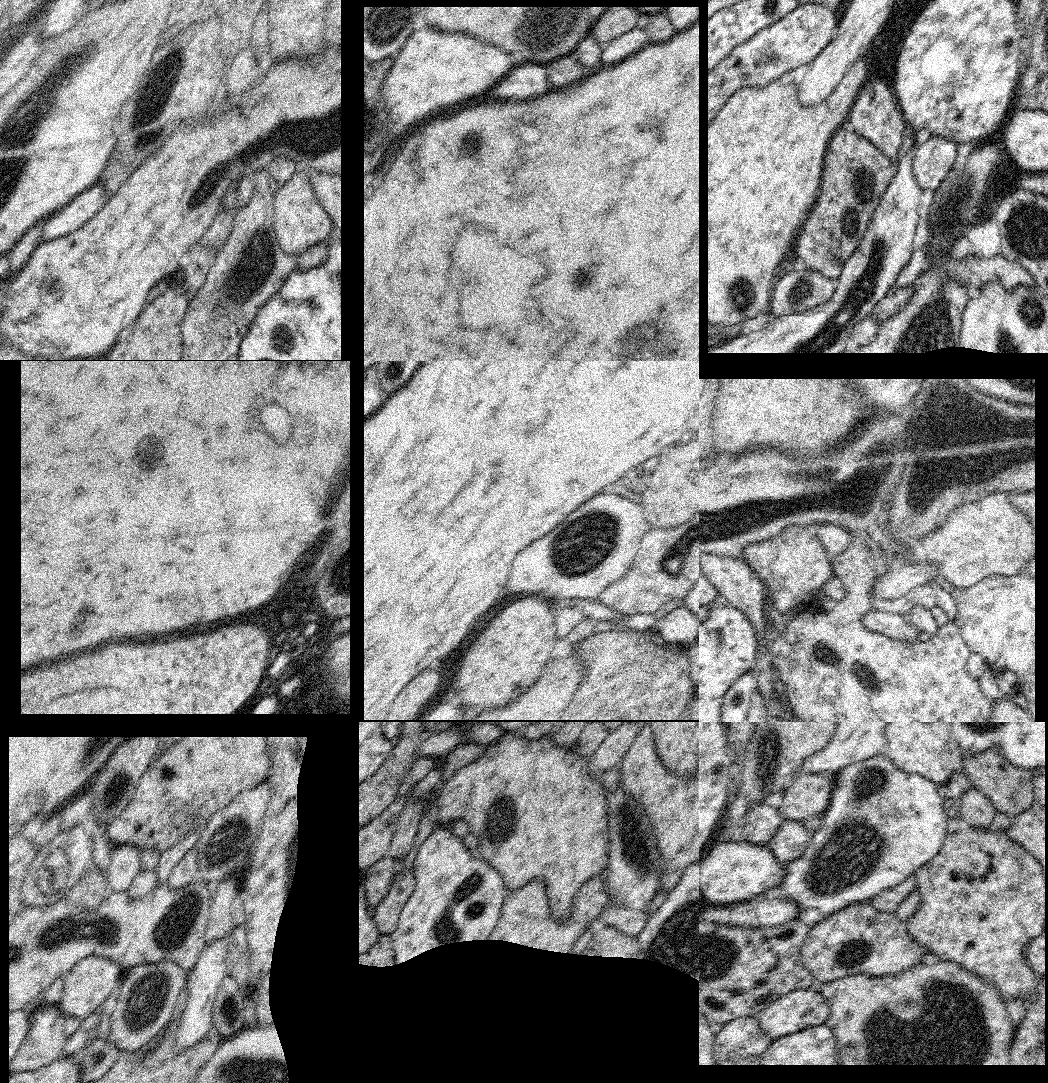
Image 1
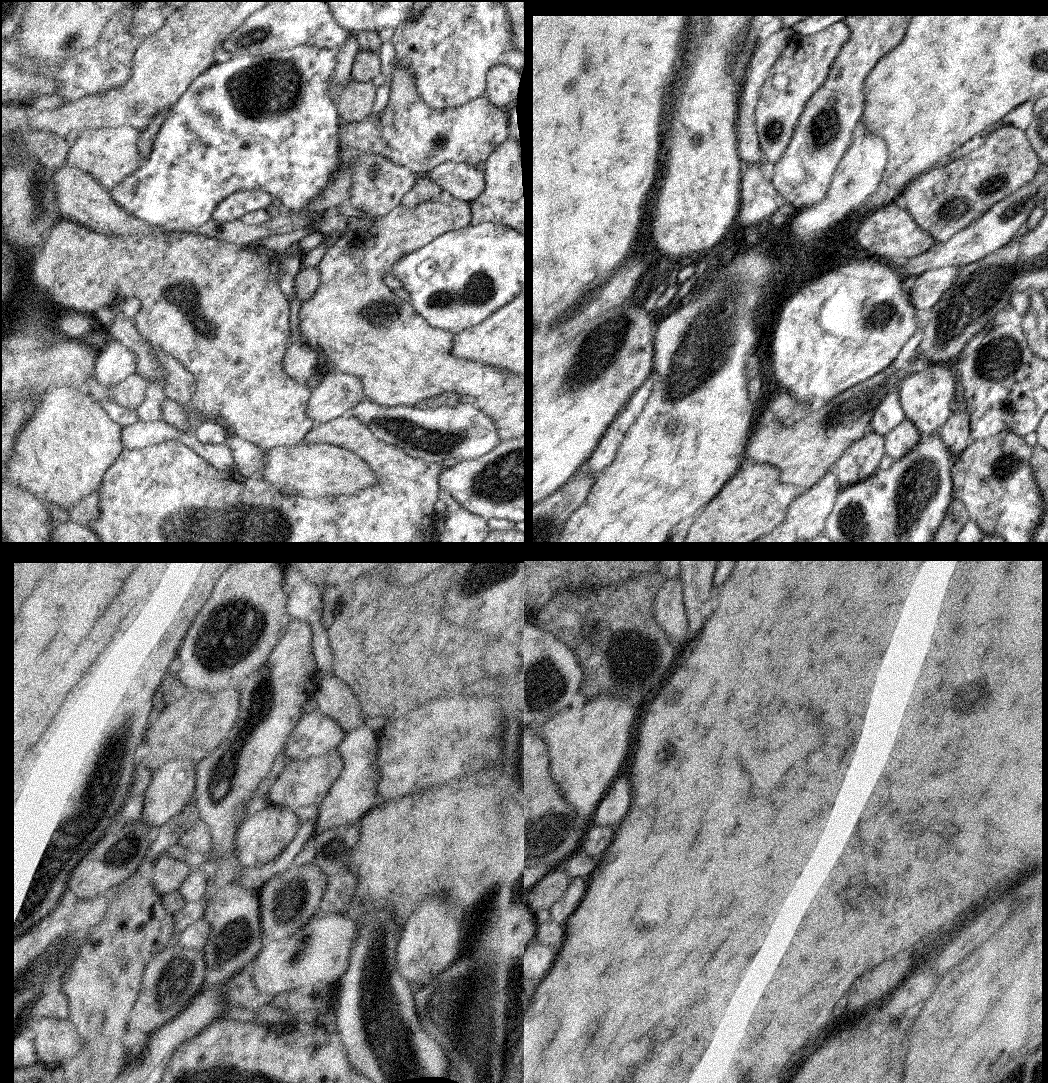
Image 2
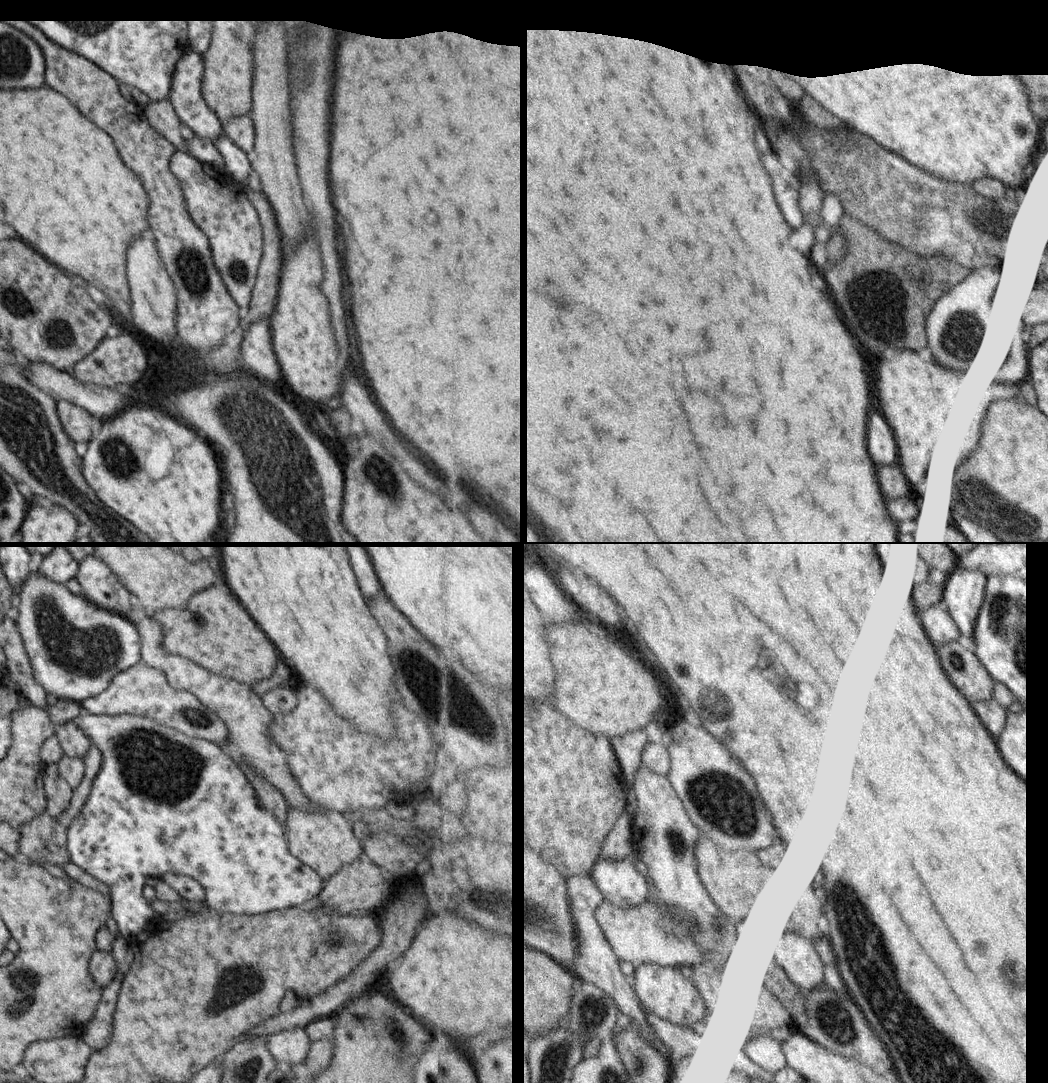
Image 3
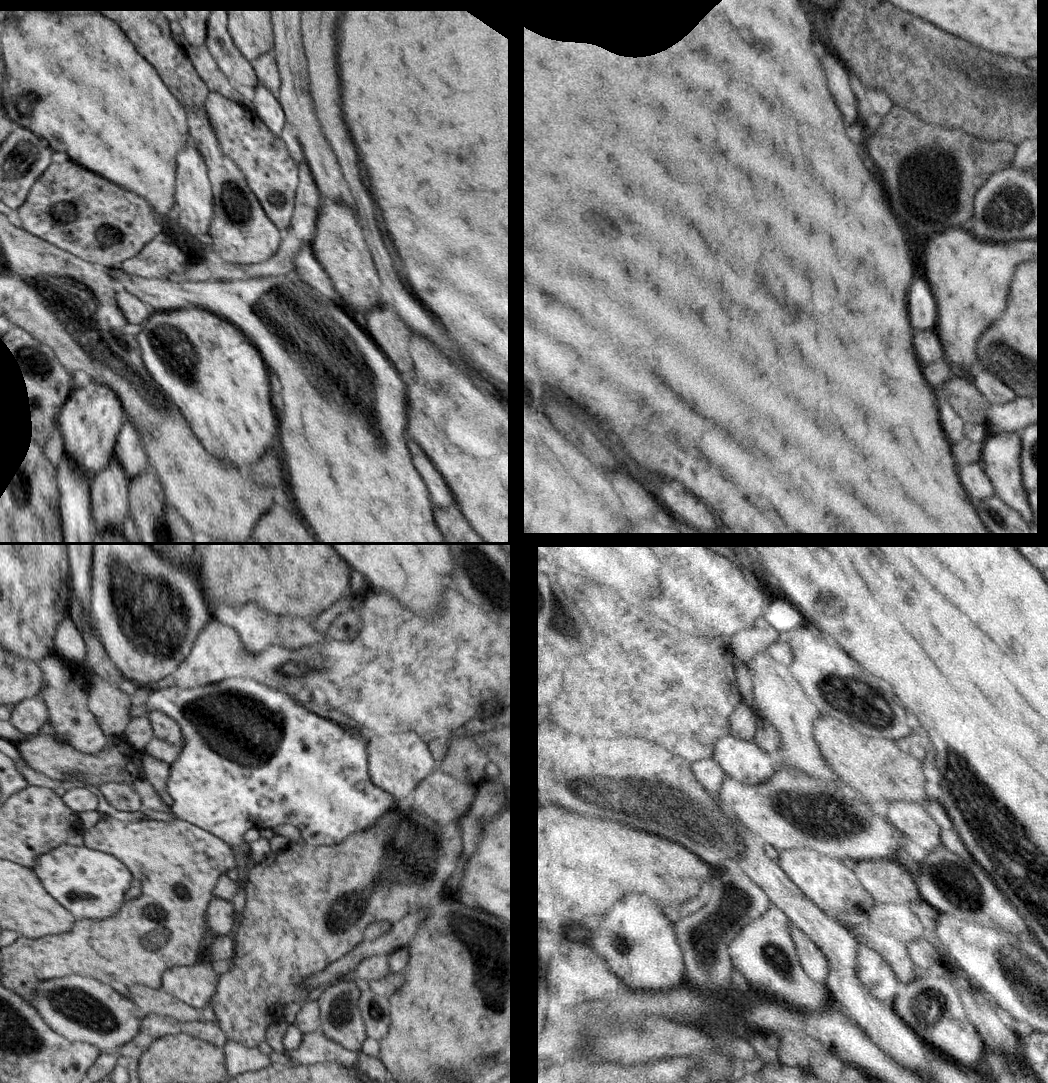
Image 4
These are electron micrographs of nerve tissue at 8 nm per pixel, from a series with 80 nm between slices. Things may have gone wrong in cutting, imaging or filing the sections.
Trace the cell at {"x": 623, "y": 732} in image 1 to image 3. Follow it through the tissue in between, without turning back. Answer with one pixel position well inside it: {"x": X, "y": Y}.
{"x": 55, "y": 1063}

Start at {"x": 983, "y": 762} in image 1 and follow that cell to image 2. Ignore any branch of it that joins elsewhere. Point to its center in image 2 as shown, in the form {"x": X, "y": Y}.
{"x": 354, "y": 102}

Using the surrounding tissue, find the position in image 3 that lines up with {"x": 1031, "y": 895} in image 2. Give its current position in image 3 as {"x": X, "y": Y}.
{"x": 463, "y": 514}

